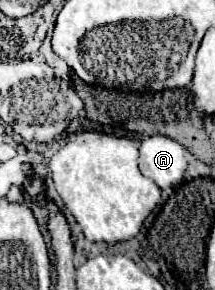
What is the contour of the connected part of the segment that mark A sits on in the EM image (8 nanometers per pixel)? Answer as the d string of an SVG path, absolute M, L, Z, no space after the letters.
M161 134L145 136L139 146L139 170L159 188L169 188L183 180L187 170L187 150Z

